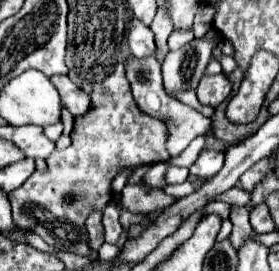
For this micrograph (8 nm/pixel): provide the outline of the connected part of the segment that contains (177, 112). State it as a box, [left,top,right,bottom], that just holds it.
[126,56,210,156]

